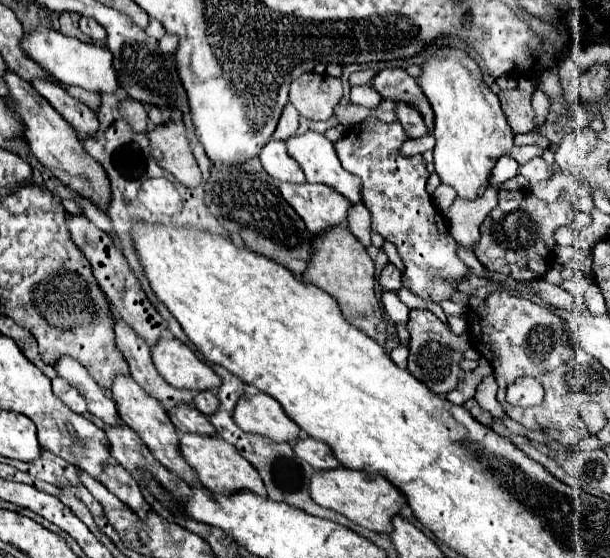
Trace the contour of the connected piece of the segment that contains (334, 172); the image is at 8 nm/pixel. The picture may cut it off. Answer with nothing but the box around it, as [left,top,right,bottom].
[286,131,362,205]

